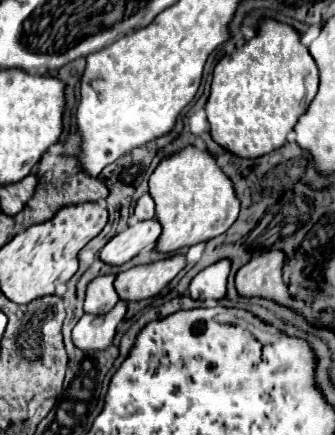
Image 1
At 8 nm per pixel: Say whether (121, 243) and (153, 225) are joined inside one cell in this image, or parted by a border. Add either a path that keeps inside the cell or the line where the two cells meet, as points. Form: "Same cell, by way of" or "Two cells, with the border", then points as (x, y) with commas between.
Same cell, by way of (146, 225)

